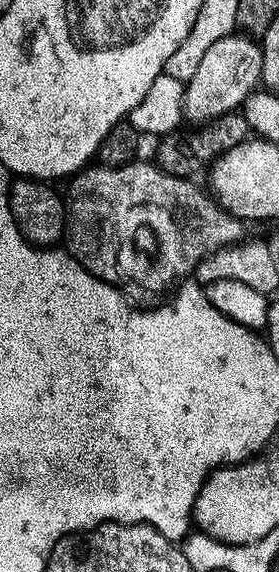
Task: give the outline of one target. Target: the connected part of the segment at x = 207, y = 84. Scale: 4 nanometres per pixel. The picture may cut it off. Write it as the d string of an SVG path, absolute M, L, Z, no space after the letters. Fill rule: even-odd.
M234 35L219 39L203 58L199 71L185 86L184 120L210 123L229 113L238 112L247 98L258 92L262 84L263 51L261 45L248 35Z

